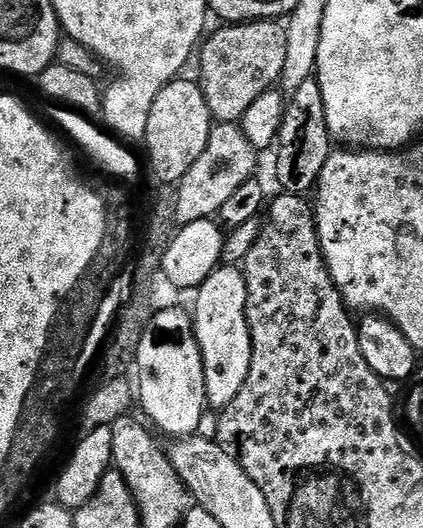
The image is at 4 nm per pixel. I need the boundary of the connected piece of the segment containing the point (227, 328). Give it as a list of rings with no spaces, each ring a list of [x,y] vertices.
[[[221,266],[201,284],[196,296],[196,312],[191,313],[192,328],[204,363],[208,383],[208,404],[222,410],[242,390],[250,374],[252,335],[248,329],[248,287],[244,273],[236,266]]]

